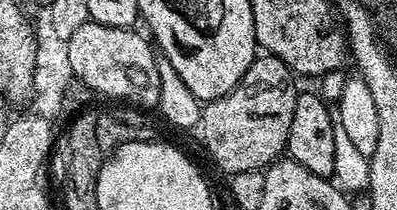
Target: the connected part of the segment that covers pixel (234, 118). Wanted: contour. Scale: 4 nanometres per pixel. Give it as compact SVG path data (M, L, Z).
M257 55L256 61L242 74L238 86L217 100L203 105L198 133L208 156L227 174L254 170L259 172L281 159L288 147L290 122L298 95L297 77L276 56Z

